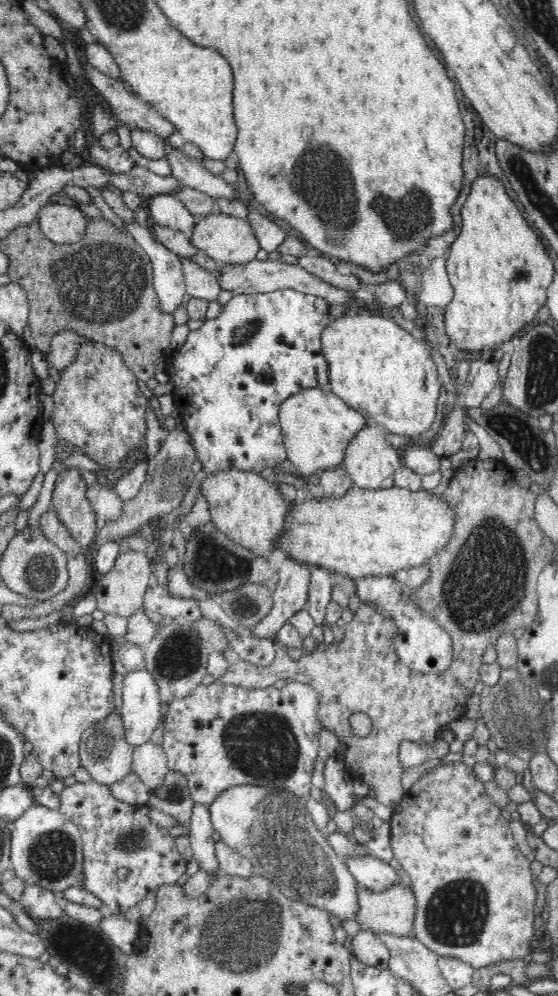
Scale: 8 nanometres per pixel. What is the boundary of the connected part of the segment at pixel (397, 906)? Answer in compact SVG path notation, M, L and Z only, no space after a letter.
M398 881L381 891L372 891L365 887L358 889L356 897L360 897L356 921L361 931L372 932L378 936L382 933L412 935L416 913L413 889Z

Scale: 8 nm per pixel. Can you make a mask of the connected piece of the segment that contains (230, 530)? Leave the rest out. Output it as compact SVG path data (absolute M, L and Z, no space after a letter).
M230 468L208 474L201 482L201 492L208 501L211 521L218 530L254 556L257 554L264 559L272 556L284 528L288 506L278 487L264 479L260 472Z

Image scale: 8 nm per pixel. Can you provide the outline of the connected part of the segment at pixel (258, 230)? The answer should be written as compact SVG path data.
M256 205L248 207L248 211L249 217L246 221L254 229L260 248L268 252L278 251L278 246L288 238L288 232L282 226L276 224L274 220L270 220L268 216L261 214L261 210Z

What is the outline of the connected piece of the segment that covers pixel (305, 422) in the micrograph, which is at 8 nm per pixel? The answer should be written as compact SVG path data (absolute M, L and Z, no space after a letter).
M319 388L302 389L286 398L280 404L278 414L285 454L292 464L293 472L303 478L308 478L316 470L338 468L344 460L348 444L366 423L364 415L349 407L331 390Z

